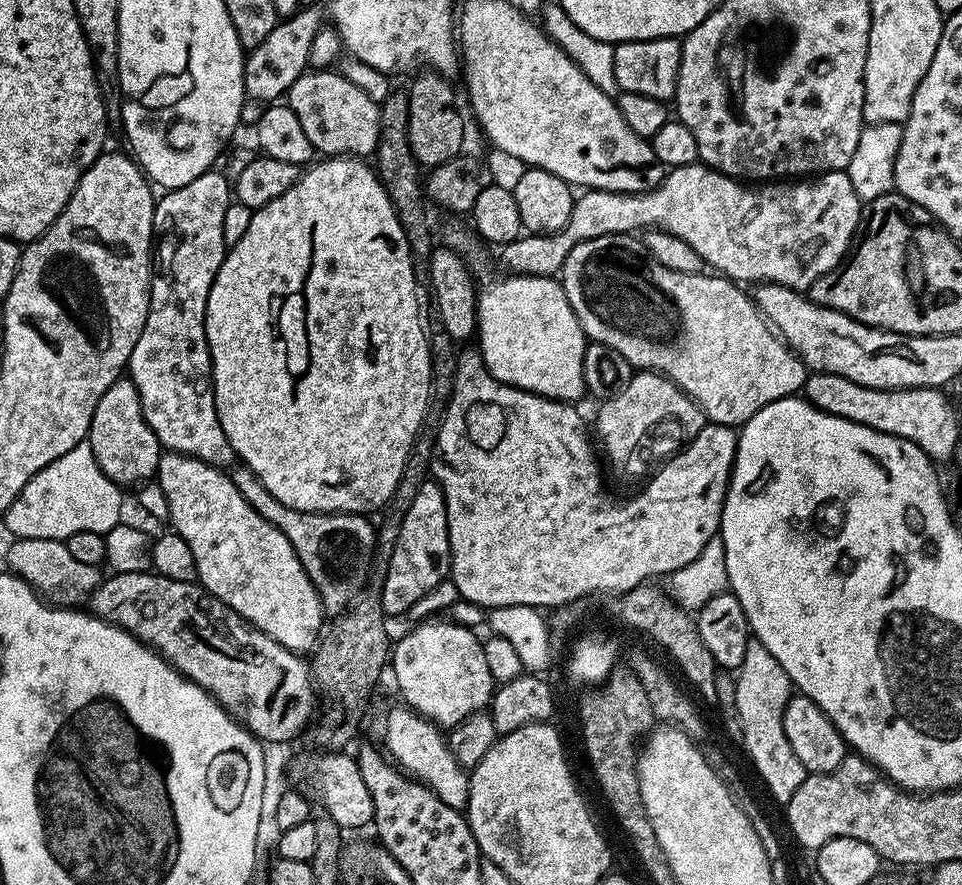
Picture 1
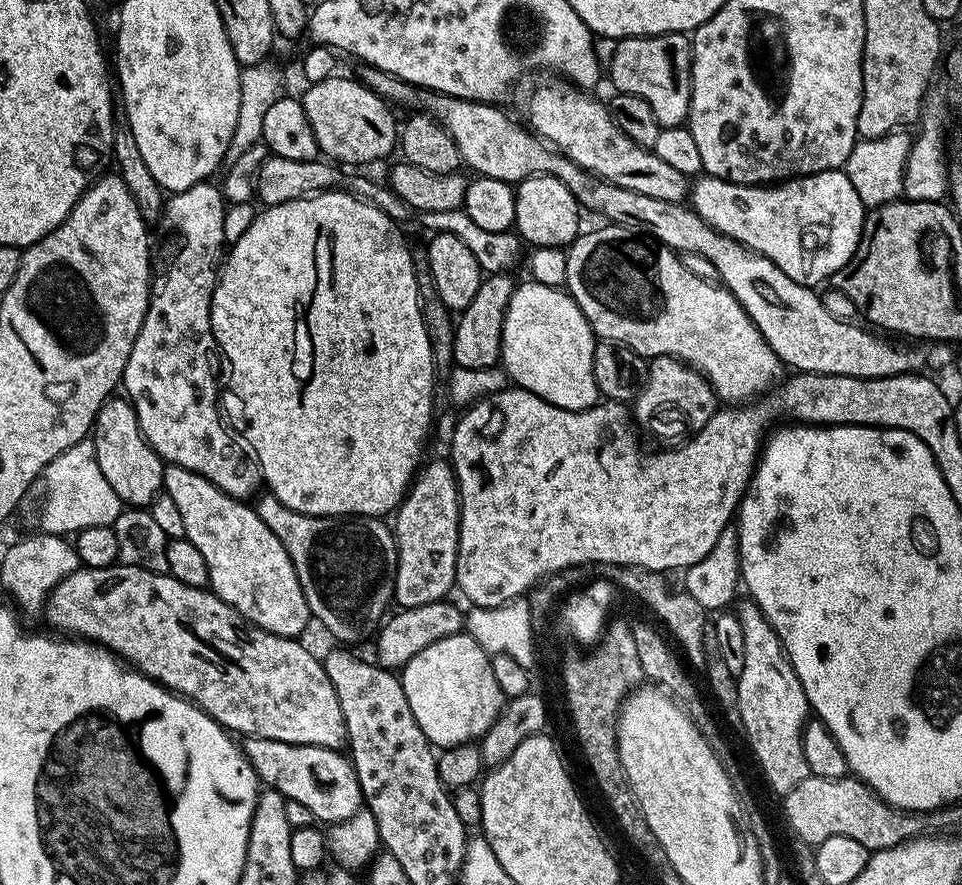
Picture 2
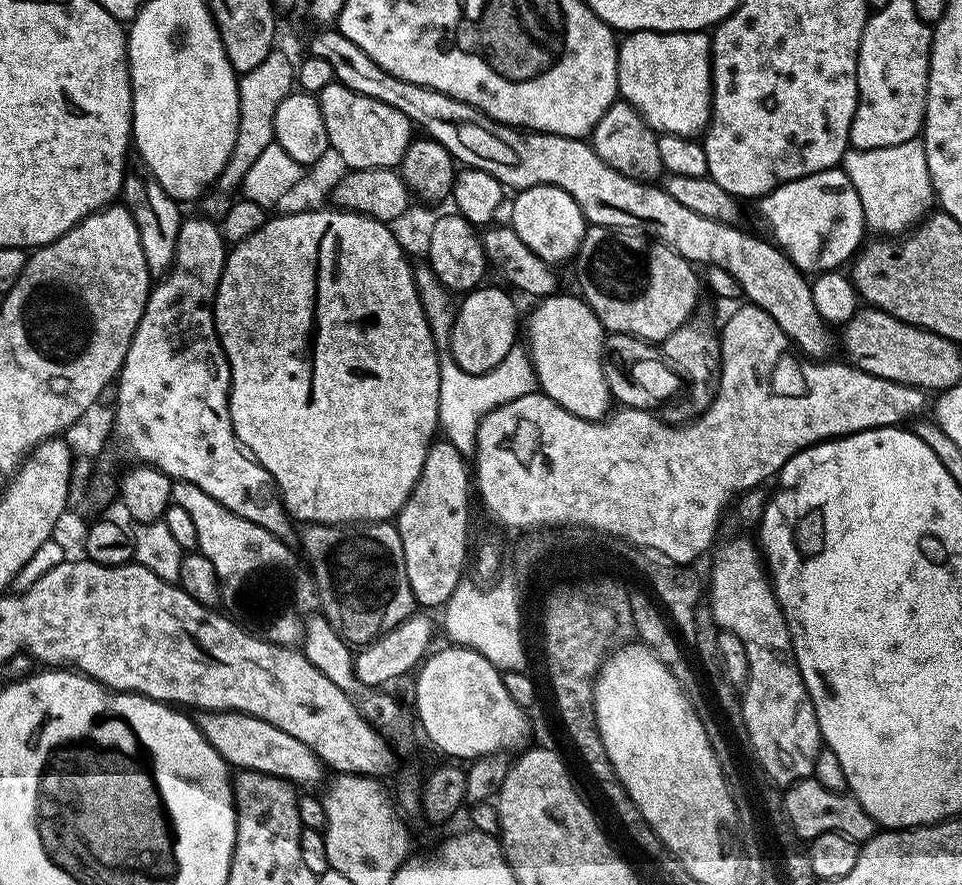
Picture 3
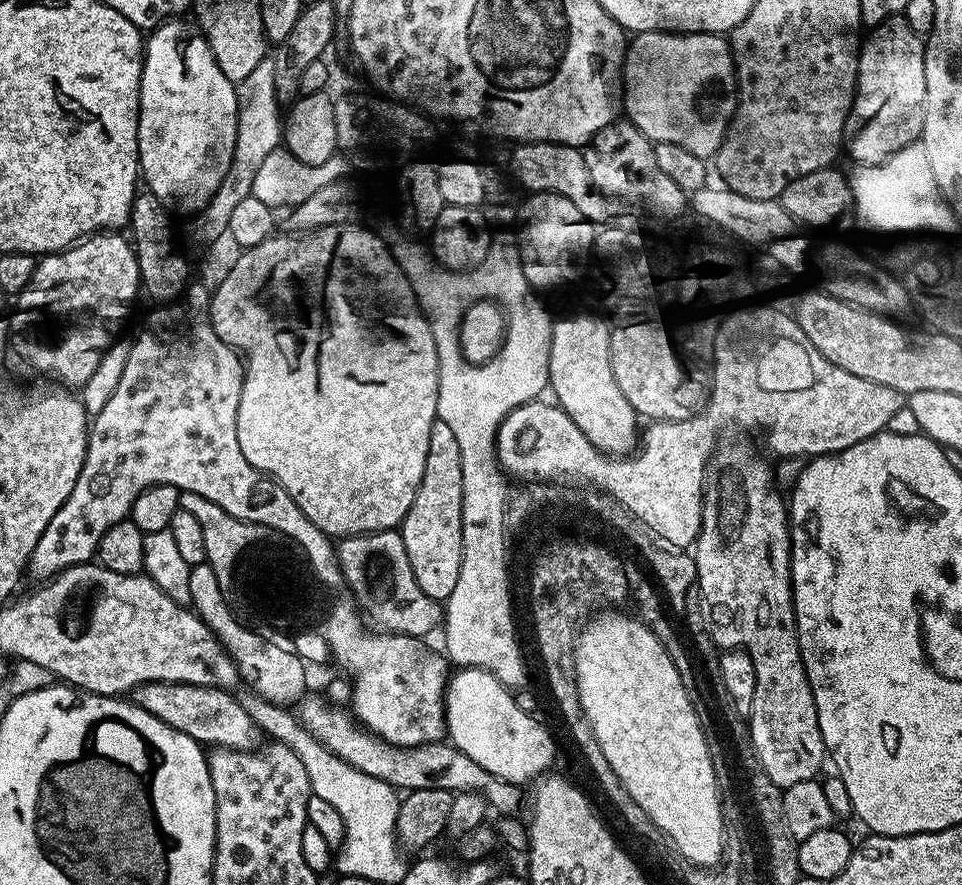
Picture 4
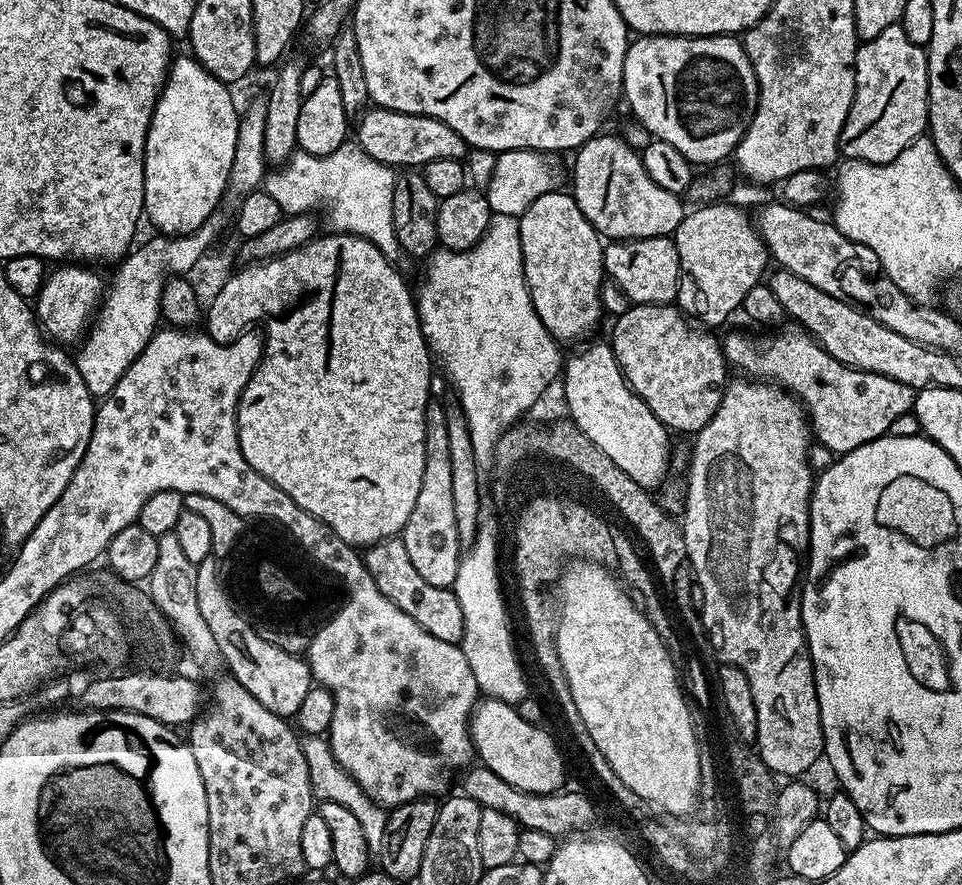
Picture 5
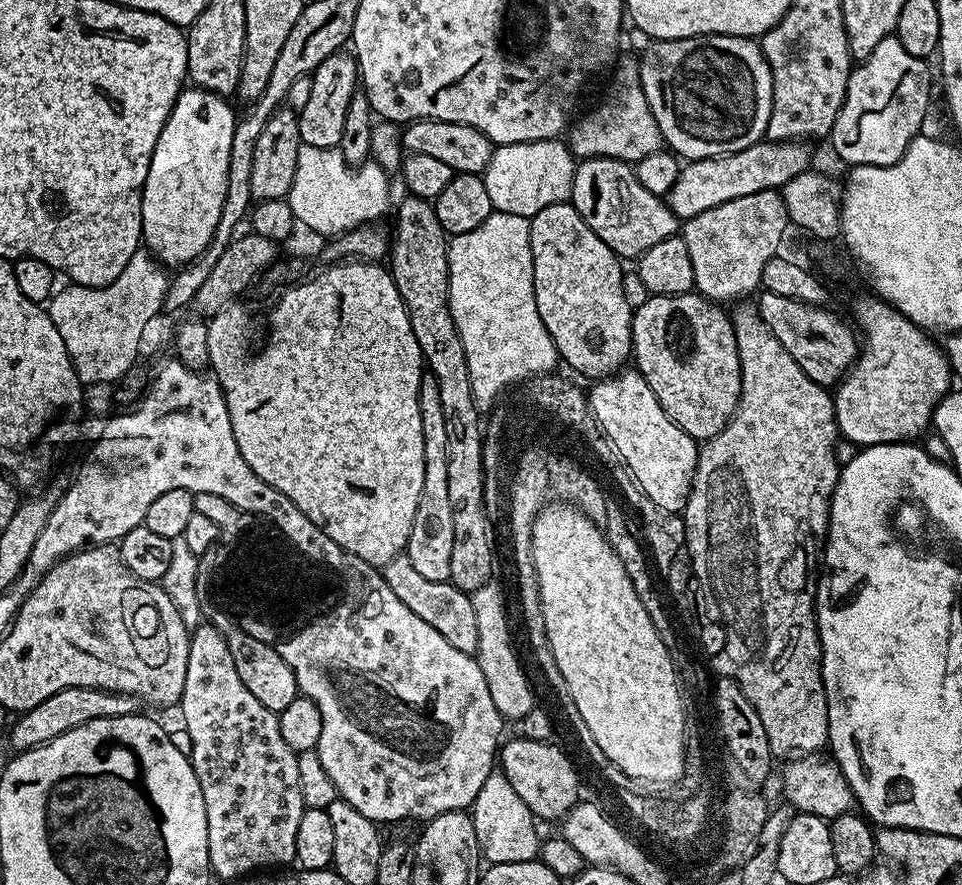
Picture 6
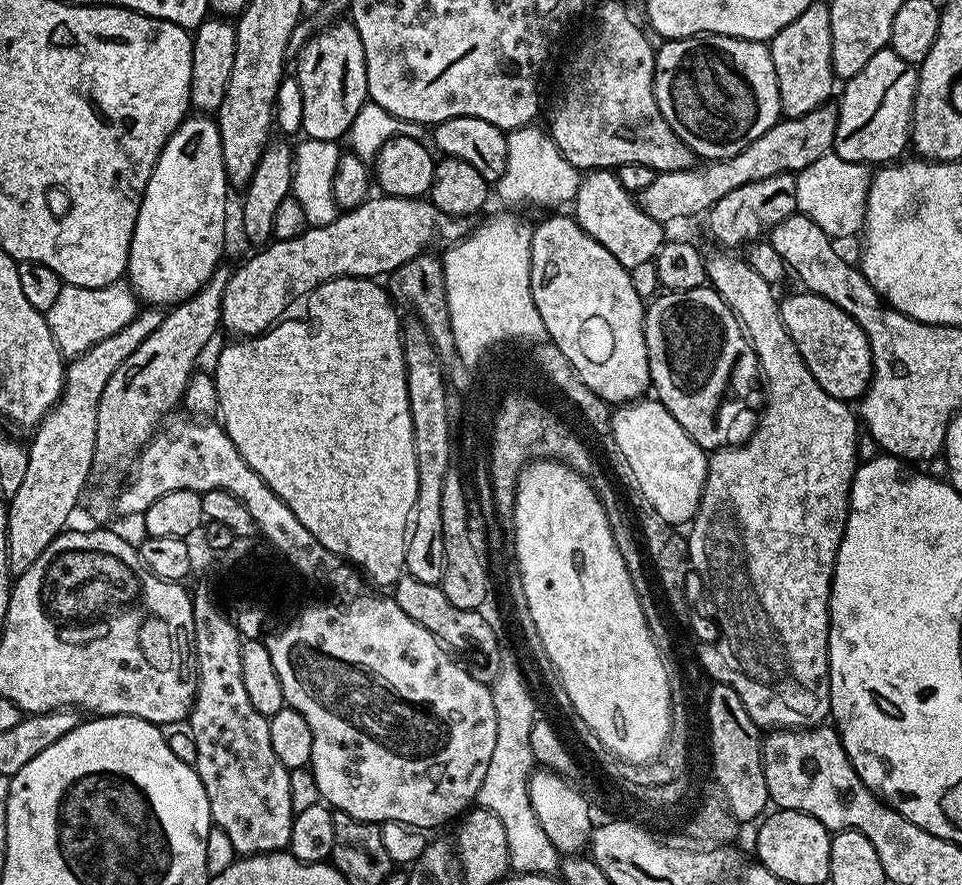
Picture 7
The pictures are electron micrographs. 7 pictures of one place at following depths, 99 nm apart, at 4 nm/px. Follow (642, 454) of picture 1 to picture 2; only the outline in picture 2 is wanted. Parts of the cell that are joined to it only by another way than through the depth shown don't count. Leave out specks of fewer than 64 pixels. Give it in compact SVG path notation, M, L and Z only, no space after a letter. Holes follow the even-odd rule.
M653 356L647 361L646 375L630 408L635 427L641 433L649 432L656 436L660 443L657 445L660 446L679 446L685 443L686 438L695 436L702 430L702 426L706 426L706 422L710 422L716 411L718 397L712 383L701 372L675 360L673 356Z

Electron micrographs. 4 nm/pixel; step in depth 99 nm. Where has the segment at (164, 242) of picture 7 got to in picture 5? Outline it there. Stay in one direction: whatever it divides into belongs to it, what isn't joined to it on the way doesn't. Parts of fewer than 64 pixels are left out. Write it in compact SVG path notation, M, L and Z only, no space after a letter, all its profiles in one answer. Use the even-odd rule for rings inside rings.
M185 54L171 61L168 69L168 78L164 81L164 88L160 92L160 97L156 100L156 109L152 115L152 125L148 128L148 137L146 138L146 146L144 147L144 216L150 223L156 227L157 233L163 234L169 238L178 236L188 236L194 230L198 230L210 218L210 214L221 207L224 191L228 185L230 178L230 166L234 162L234 146L238 142L238 126L240 125L240 117L238 115L238 107L232 101L229 85L224 84L218 78L214 78L206 71L198 61L191 55Z

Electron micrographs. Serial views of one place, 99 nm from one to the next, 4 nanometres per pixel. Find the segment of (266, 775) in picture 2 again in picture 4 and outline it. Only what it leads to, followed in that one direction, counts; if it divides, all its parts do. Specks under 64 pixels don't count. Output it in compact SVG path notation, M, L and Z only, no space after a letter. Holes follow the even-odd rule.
M150 682L133 688L130 700L142 710L154 714L154 718L166 722L166 726L194 738L201 746L234 748L239 752L249 752L261 743L259 725L254 716L252 721L251 714L228 692L231 691L207 684Z

